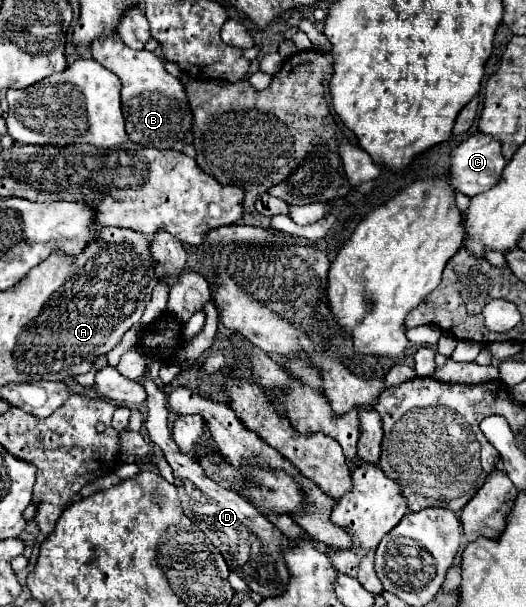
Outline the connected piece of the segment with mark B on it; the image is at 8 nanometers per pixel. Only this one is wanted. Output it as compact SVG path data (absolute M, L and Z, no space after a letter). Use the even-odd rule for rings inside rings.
M114 30L112 36L96 38L90 46L92 58L100 62L104 68L112 70L122 84L122 110L126 120L126 134L132 142L142 146L154 146L158 150L166 150L172 142L190 142L192 134L192 114L188 106L188 98L184 86L178 78L170 76L164 68L164 62L148 50L132 50L128 48Z

